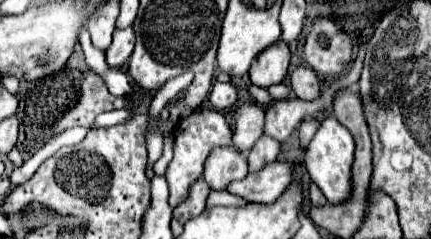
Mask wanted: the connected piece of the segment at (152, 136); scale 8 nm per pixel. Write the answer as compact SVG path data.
M150 131L148 137L146 137L146 143L148 143L148 165L146 165L146 177L150 179L150 171L154 167L154 163L160 159L162 155L162 145L164 145L164 139L162 135Z

